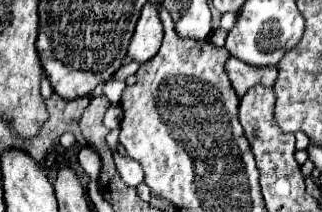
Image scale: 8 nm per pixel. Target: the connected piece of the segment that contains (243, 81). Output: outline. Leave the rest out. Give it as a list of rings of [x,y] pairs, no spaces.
[[[229,58],[225,64],[225,72],[231,80],[231,86],[235,88],[237,96],[241,98],[251,86],[255,84],[263,84],[263,86],[273,86],[277,80],[277,68],[269,66],[269,68],[257,68],[257,66],[249,66],[237,58]]]

